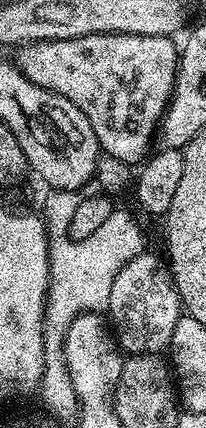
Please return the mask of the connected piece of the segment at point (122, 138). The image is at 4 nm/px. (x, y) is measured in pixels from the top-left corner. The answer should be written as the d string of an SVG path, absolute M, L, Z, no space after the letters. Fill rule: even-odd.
M99 33L82 35L78 39L38 41L19 50L18 68L26 79L30 79L30 83L62 95L70 103L74 103L74 107L78 107L78 111L82 111L82 115L90 123L92 131L96 133L99 148L107 156L119 161L140 163L149 152L152 132L157 132L158 122L163 118L172 96L178 68L178 49L172 43L167 37L125 33Z

